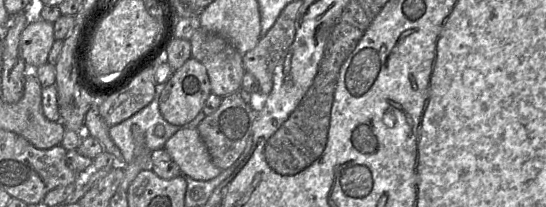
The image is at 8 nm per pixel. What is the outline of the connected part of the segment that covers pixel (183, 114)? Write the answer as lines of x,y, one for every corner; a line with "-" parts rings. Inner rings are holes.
193,57
174,71
159,98
163,118
178,126
186,126
198,113
211,94
206,68

